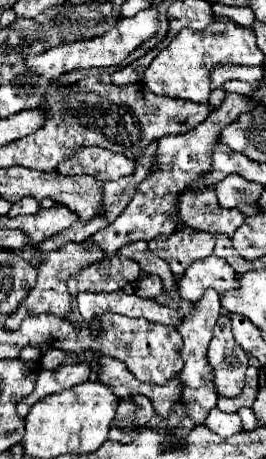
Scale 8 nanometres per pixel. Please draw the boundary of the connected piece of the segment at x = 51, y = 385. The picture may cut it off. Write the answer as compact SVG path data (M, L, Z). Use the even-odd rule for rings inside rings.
M66 364L66 366L60 366L56 370L42 370L38 376L34 392L18 404L18 414L24 418L28 414L28 408L34 402L38 402L40 398L62 392L66 388L74 388L74 386L86 382L88 376L90 376L88 364Z

